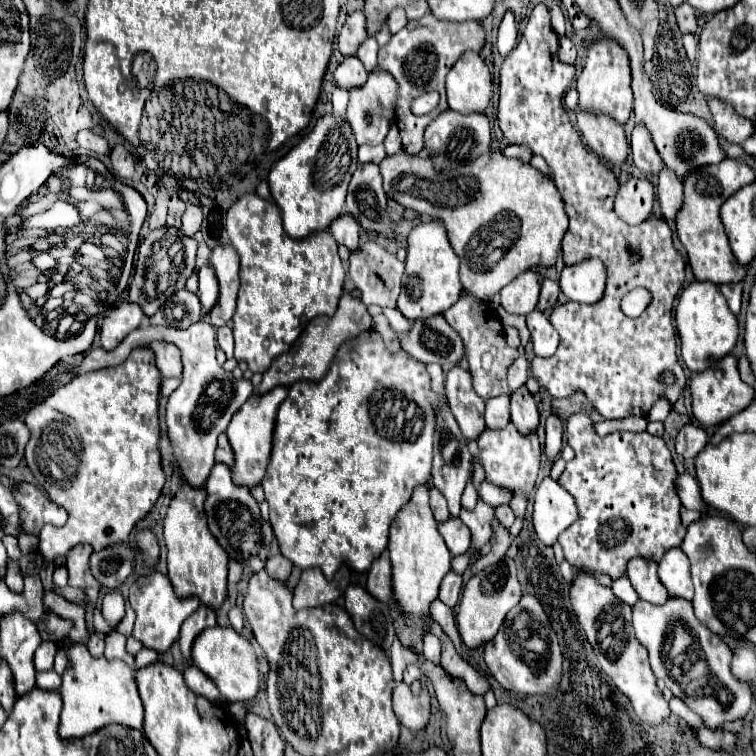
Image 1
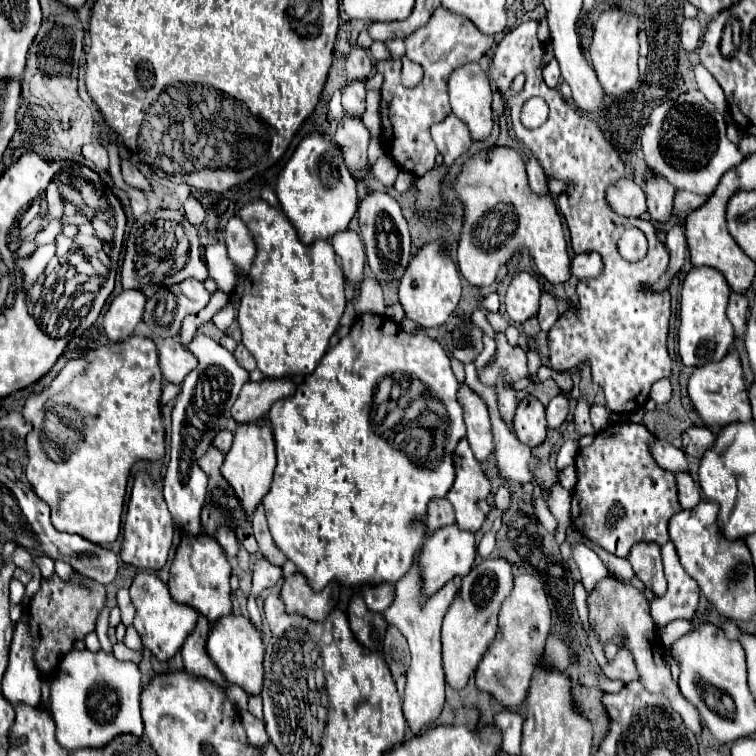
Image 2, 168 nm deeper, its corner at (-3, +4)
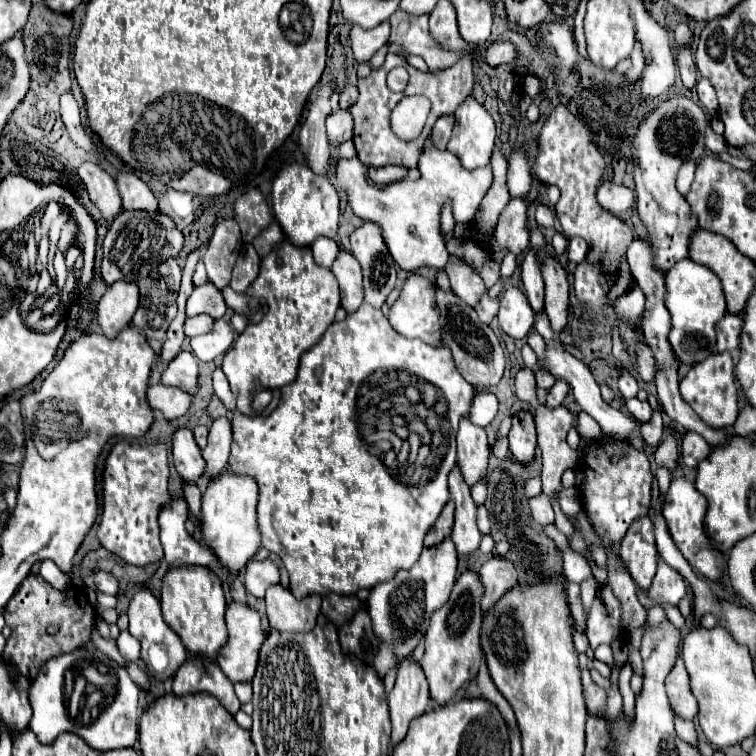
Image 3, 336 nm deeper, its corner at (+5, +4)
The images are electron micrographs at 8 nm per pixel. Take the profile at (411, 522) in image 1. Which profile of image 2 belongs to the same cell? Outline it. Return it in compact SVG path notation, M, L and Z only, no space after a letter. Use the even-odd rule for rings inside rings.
M414 566L394 586L396 586L396 598L394 598L392 606L382 612L382 616L386 616L386 622L396 626L406 636L408 646L410 646L412 662L410 662L408 672L406 672L406 690L404 690L402 712L404 712L404 718L406 718L410 730L414 734L418 734L422 728L432 724L440 716L440 712L444 708L446 682L444 682L444 670L442 670L440 628L442 628L444 614L446 614L446 610L450 608L450 604L454 600L456 588L446 586L446 588L438 590L434 596L426 598L424 604L420 604L422 582L420 582L420 574L418 574L418 570Z

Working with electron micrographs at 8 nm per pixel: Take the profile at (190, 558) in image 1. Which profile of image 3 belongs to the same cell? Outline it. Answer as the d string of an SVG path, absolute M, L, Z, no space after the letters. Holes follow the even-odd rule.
M172 566L162 578L160 602L166 624L178 632L186 650L214 660L218 650L226 642L226 600L220 578L206 566Z

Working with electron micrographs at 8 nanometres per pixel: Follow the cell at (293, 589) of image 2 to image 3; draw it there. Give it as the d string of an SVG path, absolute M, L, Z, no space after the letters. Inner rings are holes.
M272 584L266 592L266 612L274 630L310 632L320 612L320 596L296 598L282 584Z

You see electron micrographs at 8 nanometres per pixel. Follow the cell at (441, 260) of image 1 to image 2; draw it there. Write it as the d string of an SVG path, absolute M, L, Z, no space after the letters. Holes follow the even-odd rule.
M428 244L410 260L410 264L400 280L398 296L400 296L400 304L408 318L412 318L414 322L418 322L420 326L426 326L426 328L438 328L454 312L454 308L460 300L460 292L462 292L460 274L456 270L454 262L448 258L442 244Z

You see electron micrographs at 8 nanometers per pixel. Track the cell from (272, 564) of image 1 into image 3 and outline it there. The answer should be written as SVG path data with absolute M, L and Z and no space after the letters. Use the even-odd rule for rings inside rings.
M250 560L246 566L246 590L254 594L256 598L264 598L264 592L270 584L280 582L280 572L278 566L272 560L264 562L254 562Z

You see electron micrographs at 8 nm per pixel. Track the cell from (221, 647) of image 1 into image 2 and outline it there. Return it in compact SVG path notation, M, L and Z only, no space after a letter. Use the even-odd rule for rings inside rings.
M226 616L220 618L206 642L210 658L216 662L220 672L226 676L228 682L240 686L246 694L260 694L262 690L262 676L264 676L264 644L262 644L262 630L254 626L254 622L246 616Z

